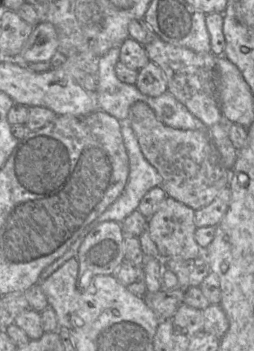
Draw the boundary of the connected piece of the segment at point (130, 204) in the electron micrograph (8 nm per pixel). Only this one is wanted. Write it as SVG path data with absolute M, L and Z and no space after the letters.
M122 122L121 132L129 158L129 177L123 192L114 203L112 203L100 216L98 216L83 230L79 237L74 241L74 243L61 257L59 257L57 260L55 260L52 264L50 264L41 272L39 276L39 281L44 281L67 260L73 257L77 257L78 250L85 237L97 225L109 220L121 223L127 216L129 216L134 210L138 208L141 199L151 188L161 185L162 177L143 156L136 135L128 122Z

